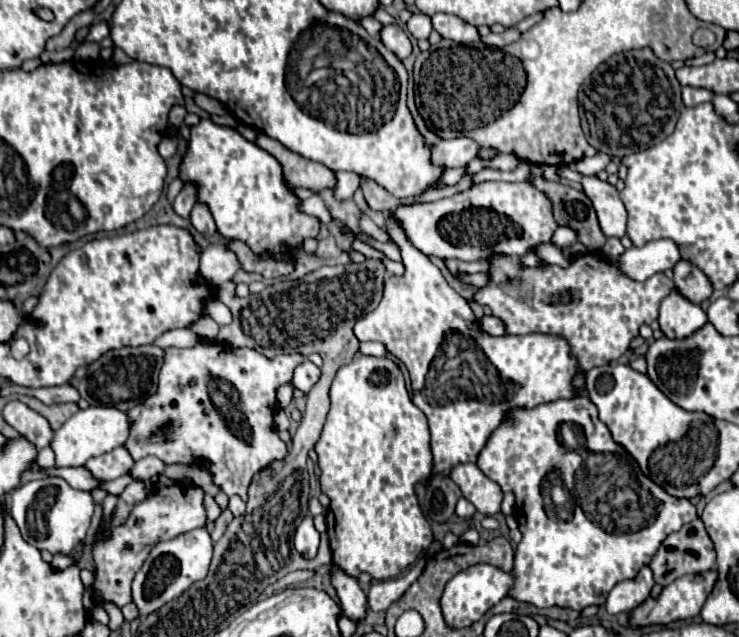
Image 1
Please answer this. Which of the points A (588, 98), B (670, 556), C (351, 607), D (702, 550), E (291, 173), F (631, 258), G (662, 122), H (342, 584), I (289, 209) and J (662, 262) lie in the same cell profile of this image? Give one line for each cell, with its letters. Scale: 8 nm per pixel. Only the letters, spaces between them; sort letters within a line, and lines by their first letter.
A G
B D
C H
E
F J
I

